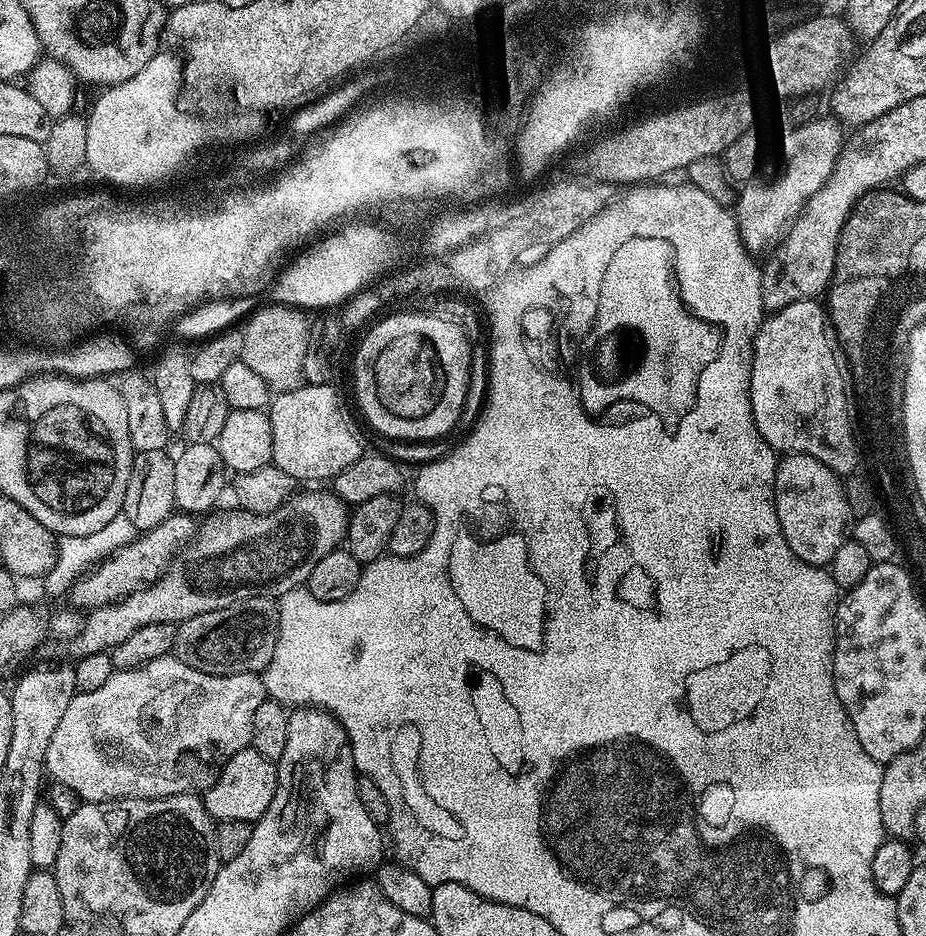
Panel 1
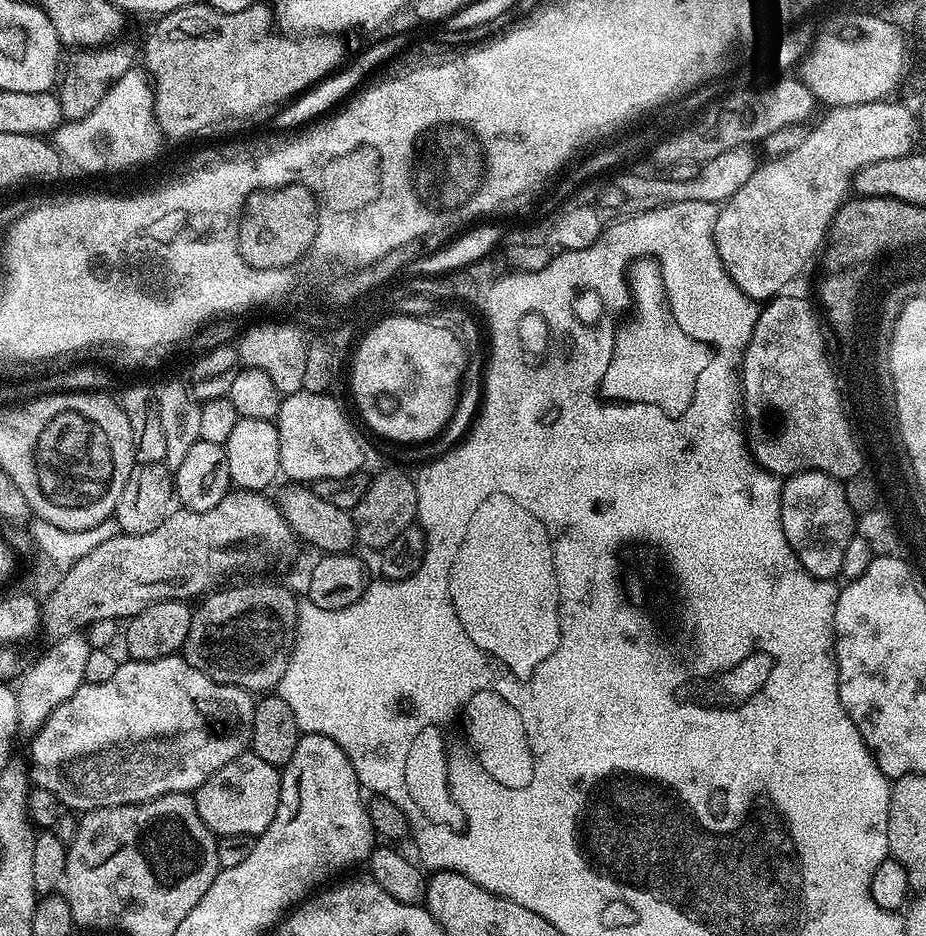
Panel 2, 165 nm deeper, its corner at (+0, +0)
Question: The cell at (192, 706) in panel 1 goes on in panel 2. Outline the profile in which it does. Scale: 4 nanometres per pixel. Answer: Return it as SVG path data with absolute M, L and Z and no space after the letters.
M183 655L157 660L125 659L108 681L84 683L35 729L31 783L50 790L65 809L80 814L106 806L141 804L171 792L195 793L210 774L222 770L226 762L238 758L249 747L253 707L253 697L245 688L211 680L187 664Z

